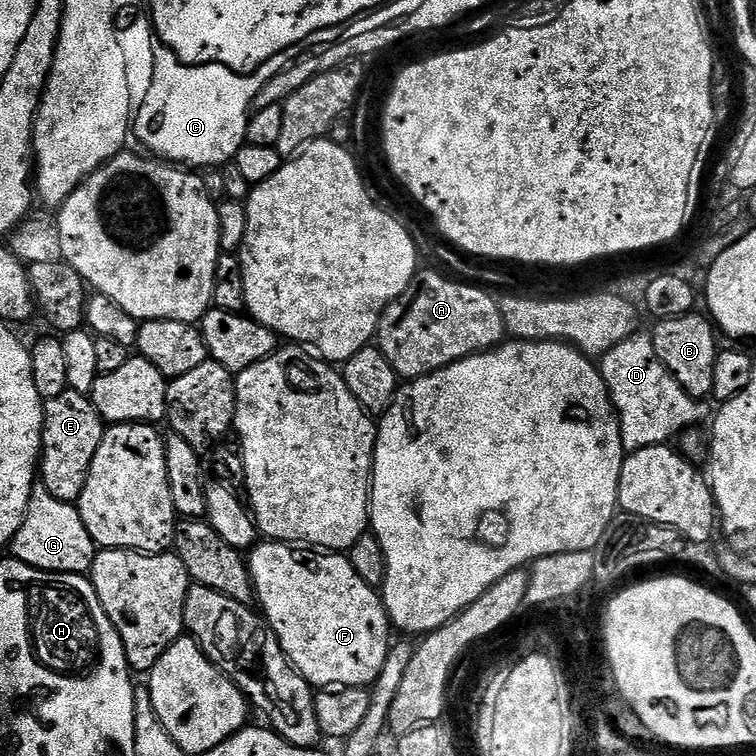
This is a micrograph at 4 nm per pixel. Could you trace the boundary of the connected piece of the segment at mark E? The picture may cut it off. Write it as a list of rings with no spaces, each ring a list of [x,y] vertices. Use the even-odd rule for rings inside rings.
[[[67,390],[56,398],[44,401],[44,429],[38,461],[38,480],[43,488],[54,494],[54,498],[67,504],[79,501],[86,486],[86,478],[90,474],[90,462],[94,462],[94,454],[98,454],[98,446],[102,446],[105,431],[106,421],[98,414],[98,410],[85,393]]]

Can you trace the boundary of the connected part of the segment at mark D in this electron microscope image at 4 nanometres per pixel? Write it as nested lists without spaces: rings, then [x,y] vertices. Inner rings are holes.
[[[637,330],[630,338],[618,342],[614,350],[599,357],[598,367],[608,387],[612,408],[620,423],[620,437],[625,453],[637,452],[646,446],[668,444],[672,439],[707,421],[708,404],[694,399],[666,370],[654,350],[647,331]]]

